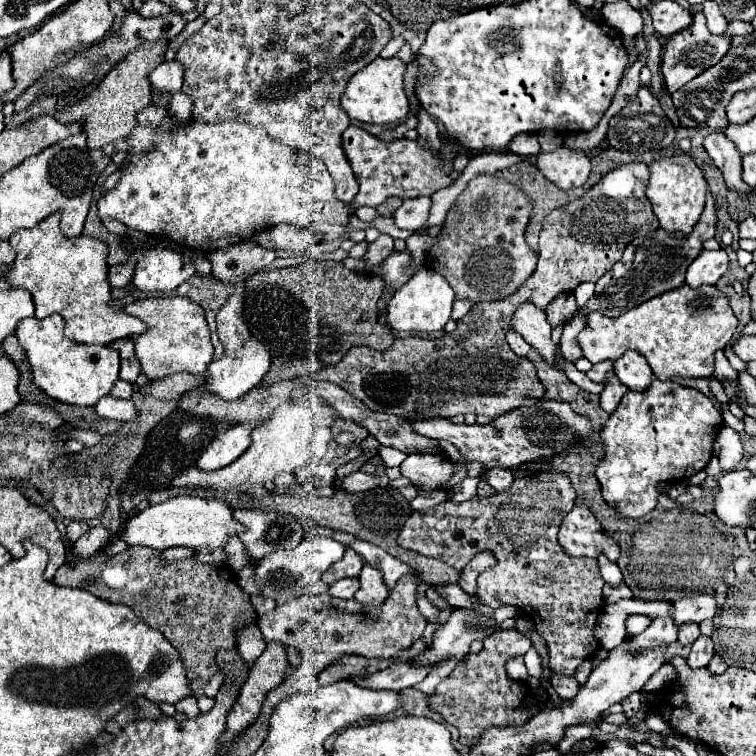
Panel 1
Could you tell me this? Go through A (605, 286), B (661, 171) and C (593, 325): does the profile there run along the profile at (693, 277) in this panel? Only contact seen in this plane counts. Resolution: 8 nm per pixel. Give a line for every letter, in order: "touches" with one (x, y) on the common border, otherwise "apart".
A: touches (690, 263)
B: apart
C: touches (698, 287)

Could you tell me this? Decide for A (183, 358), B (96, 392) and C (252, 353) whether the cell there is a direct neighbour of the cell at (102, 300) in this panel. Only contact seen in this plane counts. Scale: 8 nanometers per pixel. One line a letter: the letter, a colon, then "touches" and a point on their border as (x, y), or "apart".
A: touches (138, 319)
B: touches (64, 330)
C: apart

